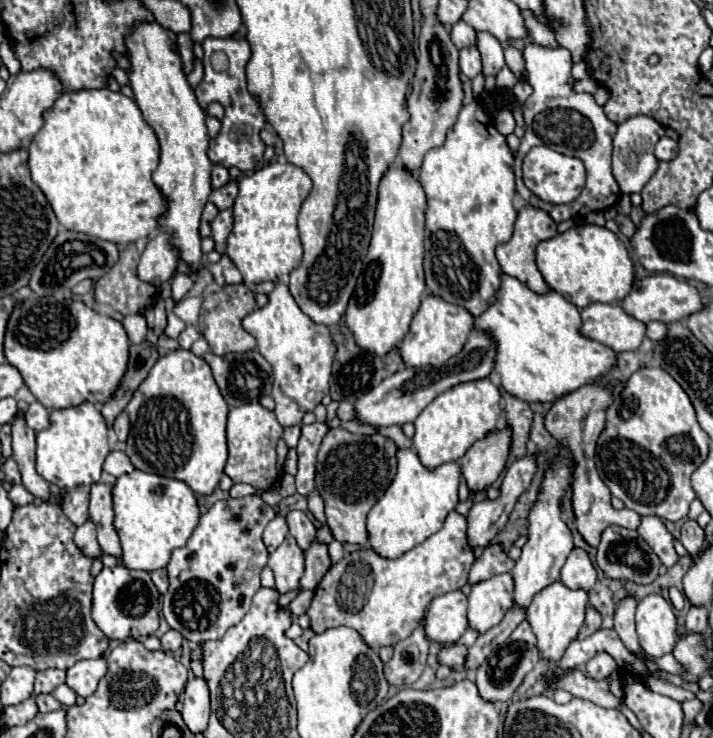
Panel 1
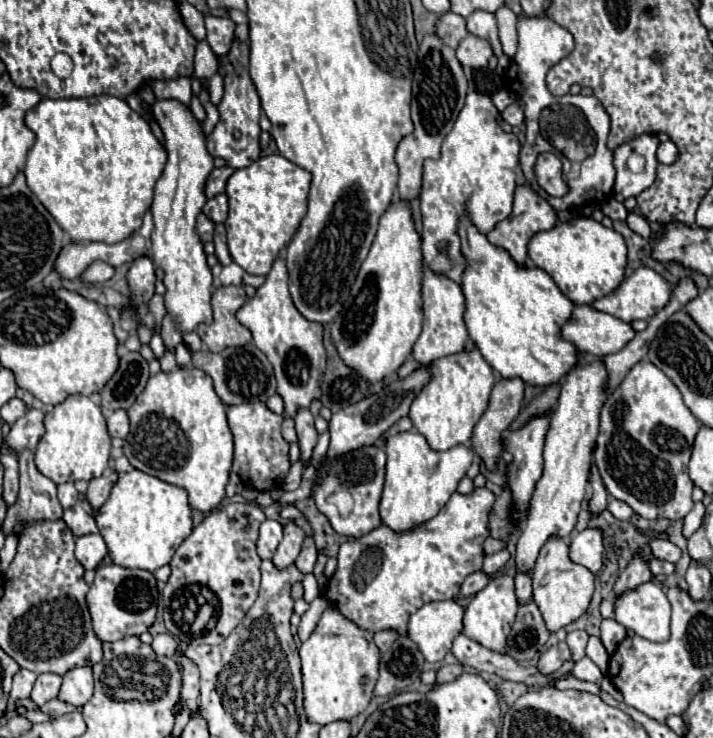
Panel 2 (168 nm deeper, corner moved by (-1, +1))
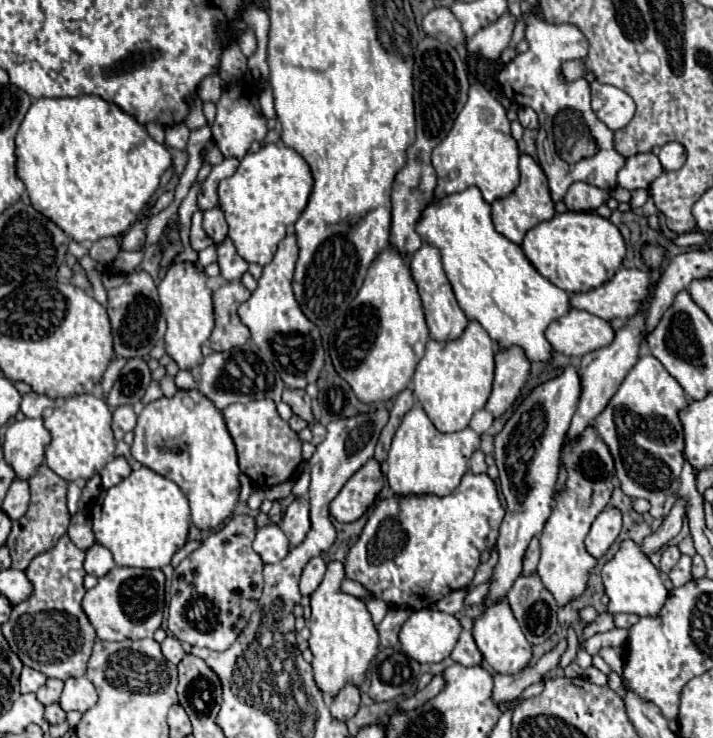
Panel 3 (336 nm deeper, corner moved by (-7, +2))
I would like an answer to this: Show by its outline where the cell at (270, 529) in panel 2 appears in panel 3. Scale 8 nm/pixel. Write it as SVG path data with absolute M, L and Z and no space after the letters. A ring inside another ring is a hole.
M264 526L256 532L252 548L264 564L276 564L288 554L288 538L278 526Z

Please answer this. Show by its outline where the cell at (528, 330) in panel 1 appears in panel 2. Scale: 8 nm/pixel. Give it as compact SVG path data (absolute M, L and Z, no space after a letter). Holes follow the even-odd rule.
M462 219L458 233L462 239L462 253L470 263L462 277L462 291L466 297L464 319L470 339L502 379L520 377L532 387L558 383L580 365L582 359L574 343L564 341L560 333L560 327L574 311L574 303L562 295L542 269L518 267L506 251L494 247L478 233L470 219Z

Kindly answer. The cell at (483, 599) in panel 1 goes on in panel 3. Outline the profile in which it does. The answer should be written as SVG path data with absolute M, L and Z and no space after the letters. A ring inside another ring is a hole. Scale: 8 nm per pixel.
M500 600L500 602L494 602L494 604L486 606L484 616L478 618L476 624L474 624L474 640L476 640L478 650L482 652L484 660L498 674L518 674L528 666L528 662L532 658L532 644L522 634L520 624L516 622L516 618L514 618L506 600Z

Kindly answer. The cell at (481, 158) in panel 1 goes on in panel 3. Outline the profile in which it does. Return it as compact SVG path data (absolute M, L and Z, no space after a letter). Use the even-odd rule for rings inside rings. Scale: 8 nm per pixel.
M477 82L470 86L468 100L454 120L452 130L432 152L432 166L438 174L436 198L478 186L484 200L492 204L518 186L518 144L510 134L504 106L483 84Z

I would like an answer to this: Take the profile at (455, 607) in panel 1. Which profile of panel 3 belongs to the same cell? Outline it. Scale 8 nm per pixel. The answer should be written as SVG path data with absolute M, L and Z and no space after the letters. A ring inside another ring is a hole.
M418 610L402 624L398 640L402 652L420 664L442 662L450 656L462 626L452 614Z

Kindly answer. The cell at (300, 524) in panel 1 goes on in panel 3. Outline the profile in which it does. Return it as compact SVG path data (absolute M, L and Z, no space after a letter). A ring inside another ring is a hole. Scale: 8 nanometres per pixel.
M320 556L312 558L306 564L306 568L302 572L302 578L300 578L300 592L302 592L302 596L310 596L320 586L320 582L324 578L324 572L326 572L326 564L324 564L324 560Z

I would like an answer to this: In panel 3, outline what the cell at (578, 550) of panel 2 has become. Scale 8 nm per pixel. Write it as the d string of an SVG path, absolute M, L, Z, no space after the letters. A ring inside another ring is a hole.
M606 508L602 510L596 520L592 522L592 528L586 536L586 548L594 558L600 558L608 546L618 538L622 528L622 514L618 508Z

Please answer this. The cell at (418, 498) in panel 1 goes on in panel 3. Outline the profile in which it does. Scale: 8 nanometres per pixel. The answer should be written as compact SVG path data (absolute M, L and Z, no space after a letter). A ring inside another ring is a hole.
M416 404L404 414L402 424L392 438L386 460L390 488L394 490L394 494L452 494L452 490L460 484L460 478L468 470L468 460L478 446L480 436L470 426L450 434L438 432L426 416L424 408Z

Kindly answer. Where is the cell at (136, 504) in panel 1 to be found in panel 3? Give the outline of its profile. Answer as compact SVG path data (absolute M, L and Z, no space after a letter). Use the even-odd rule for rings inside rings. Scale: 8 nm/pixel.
M142 466L120 484L102 490L90 502L92 532L98 544L106 546L118 566L164 568L186 544L190 508L184 492L168 478Z

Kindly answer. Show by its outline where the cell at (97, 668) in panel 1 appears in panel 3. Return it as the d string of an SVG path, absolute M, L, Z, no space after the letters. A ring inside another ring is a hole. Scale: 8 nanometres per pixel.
M84 676L68 678L64 682L64 690L60 696L60 708L64 712L70 712L70 710L86 712L96 704L96 700L98 700L96 688L92 686L92 682L88 682L88 678Z

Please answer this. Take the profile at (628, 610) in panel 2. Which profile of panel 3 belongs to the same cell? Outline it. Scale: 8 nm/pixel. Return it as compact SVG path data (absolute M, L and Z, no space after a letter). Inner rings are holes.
M634 540L620 542L618 552L604 564L600 578L602 578L602 584L606 588L606 596L610 598L608 612L612 612L612 614L620 614L620 612L632 612L638 616L658 614L660 606L664 606L666 596L668 596L668 590L664 588L660 572L650 562L650 558L642 550L642 546Z

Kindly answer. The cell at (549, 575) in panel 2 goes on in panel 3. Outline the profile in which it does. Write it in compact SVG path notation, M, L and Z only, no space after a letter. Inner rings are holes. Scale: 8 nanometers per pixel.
M588 426L576 440L564 440L560 462L568 478L564 486L558 492L554 492L554 506L540 534L542 556L538 562L538 574L544 586L548 586L548 590L554 594L556 602L564 606L568 600L580 596L586 590L588 572L596 564L596 558L588 554L584 538L594 518L610 502L616 474L612 454L592 426Z

